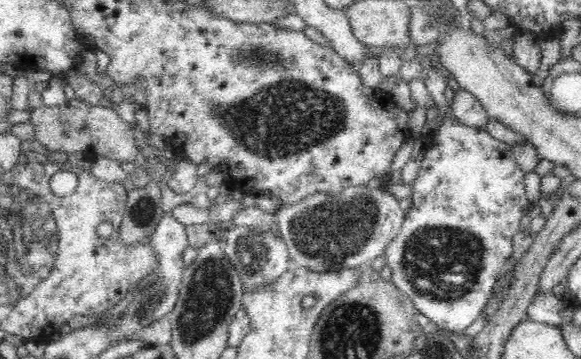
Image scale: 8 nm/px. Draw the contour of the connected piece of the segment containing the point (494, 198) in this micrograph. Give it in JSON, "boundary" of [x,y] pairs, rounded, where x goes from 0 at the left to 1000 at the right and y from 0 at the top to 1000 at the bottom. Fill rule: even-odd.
{"boundary":[[[776,329],[742,368],[747,398],[731,421],[707,515],[706,577],[695,585],[697,616],[659,710],[673,747],[673,780],[709,833],[718,869],[759,919],[795,925],[833,869],[881,716],[885,649],[909,579],[904,482],[890,460],[880,407],[847,382],[836,351],[806,354]]]}

